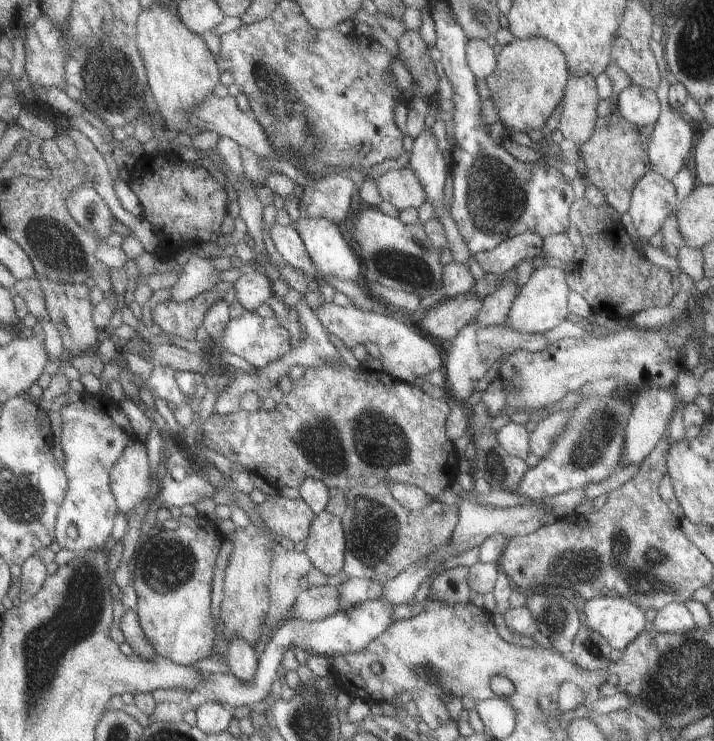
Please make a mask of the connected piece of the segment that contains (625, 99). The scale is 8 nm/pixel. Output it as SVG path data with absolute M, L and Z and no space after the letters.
M632 83L617 96L617 111L639 127L654 125L661 113L662 93Z

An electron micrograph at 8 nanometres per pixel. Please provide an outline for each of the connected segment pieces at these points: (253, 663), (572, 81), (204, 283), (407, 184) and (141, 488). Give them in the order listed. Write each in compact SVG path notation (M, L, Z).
M238 638L230 641L226 660L231 672L248 682L257 675L261 659L258 654L246 639Z
M569 75L564 96L560 102L562 112L558 129L562 131L564 138L572 140L579 147L592 136L598 118L596 113L598 101L594 75L577 75L576 77Z
M193 254L185 266L183 275L171 288L173 296L171 301L184 302L215 289L222 282L222 270L214 266L209 258L202 258Z
M412 167L388 171L376 183L382 198L393 202L401 211L414 207L419 209L429 201L426 187Z
M134 441L129 446L117 462L117 466L113 468L112 480L115 497L124 515L150 497L150 492L152 492L152 466L150 466L148 446L144 441Z

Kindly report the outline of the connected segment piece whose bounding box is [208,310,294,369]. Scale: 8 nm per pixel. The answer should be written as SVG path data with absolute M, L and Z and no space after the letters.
M246 310L241 317L233 318L226 327L224 336L221 339L210 338L208 340L214 342L214 346L220 348L220 350L226 350L226 352L232 352L243 357L246 361L256 365L257 369L263 369L269 366L270 363L281 359L283 356L290 354L294 348L292 344L292 336L290 336L290 330L286 326L280 324L276 317L264 318L261 314L254 311Z

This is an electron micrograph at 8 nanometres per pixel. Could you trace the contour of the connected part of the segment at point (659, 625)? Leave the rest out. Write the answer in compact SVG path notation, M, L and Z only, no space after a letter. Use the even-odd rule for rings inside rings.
M670 603L658 609L652 626L653 630L659 633L678 635L698 628L686 603Z

